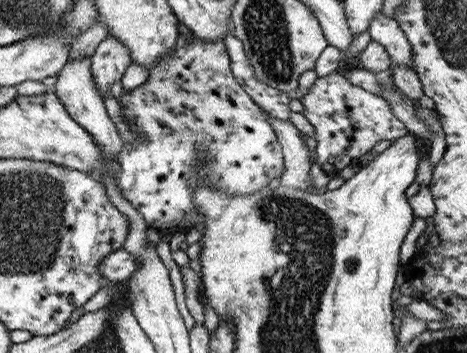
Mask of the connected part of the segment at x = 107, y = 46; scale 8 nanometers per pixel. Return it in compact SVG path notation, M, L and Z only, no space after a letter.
M106 36L94 49L89 59L90 73L97 89L96 93L103 101L107 91L110 92L107 90L110 85L120 80L129 67L130 53L118 39L114 39L114 36Z

